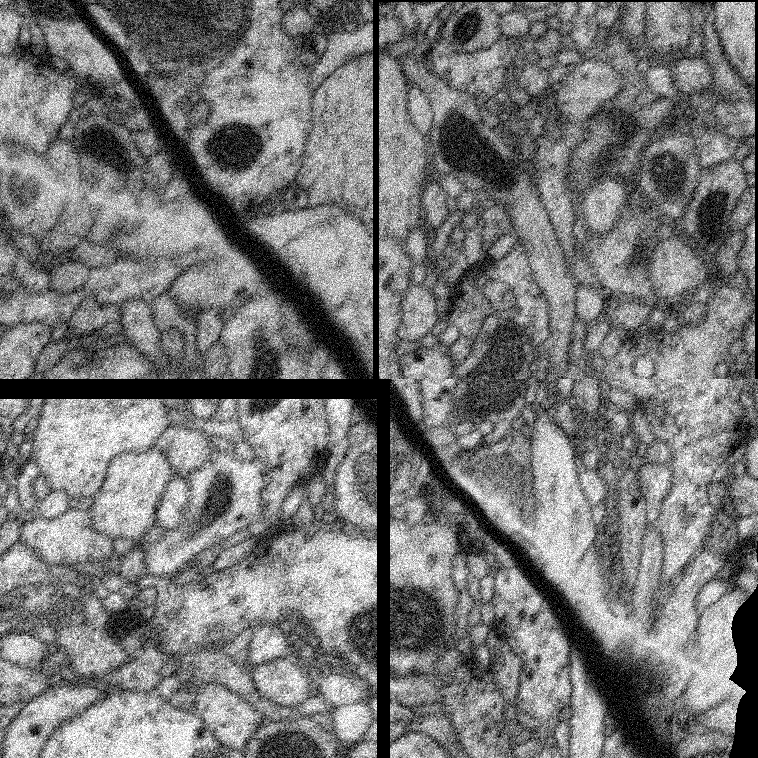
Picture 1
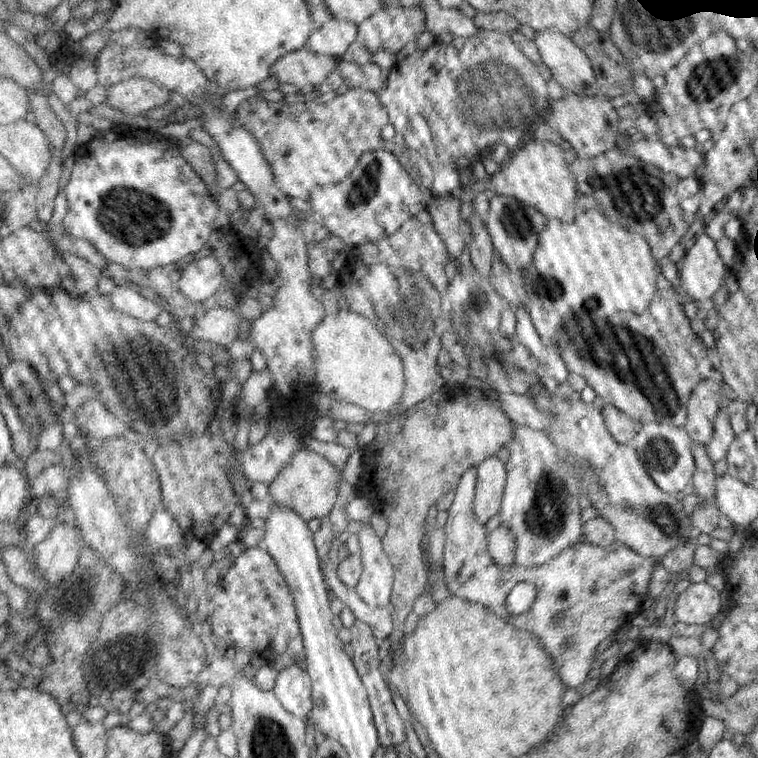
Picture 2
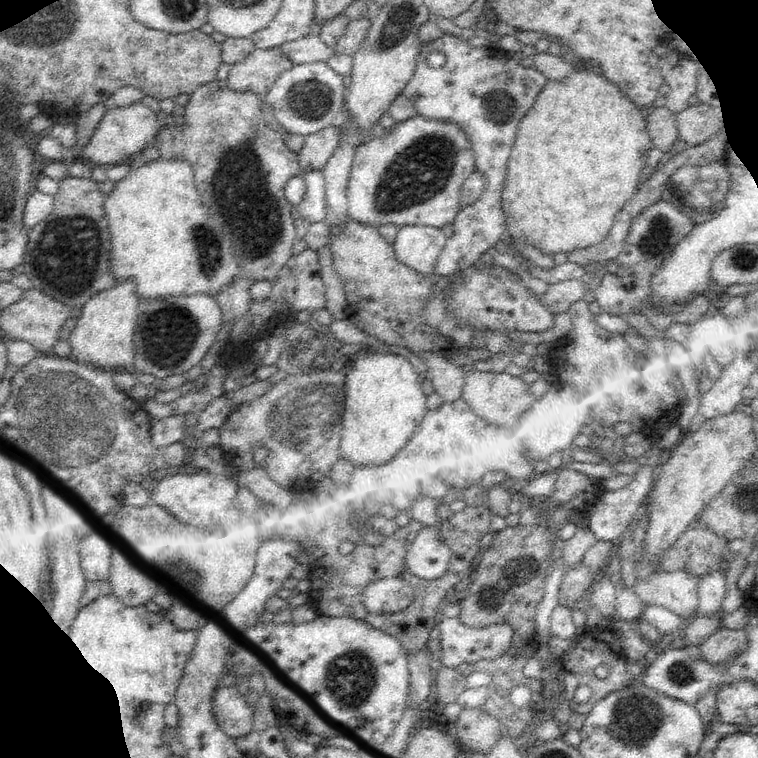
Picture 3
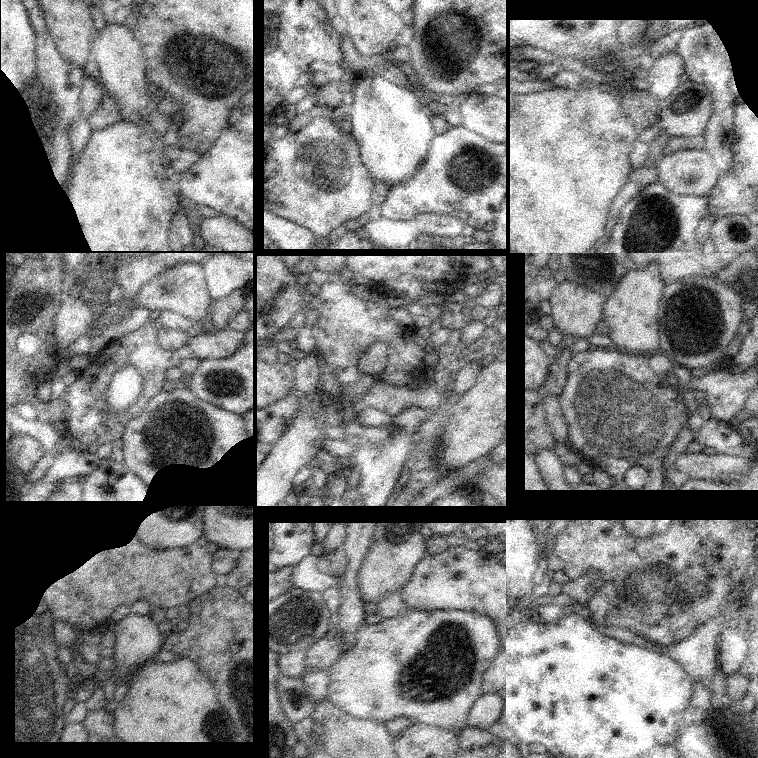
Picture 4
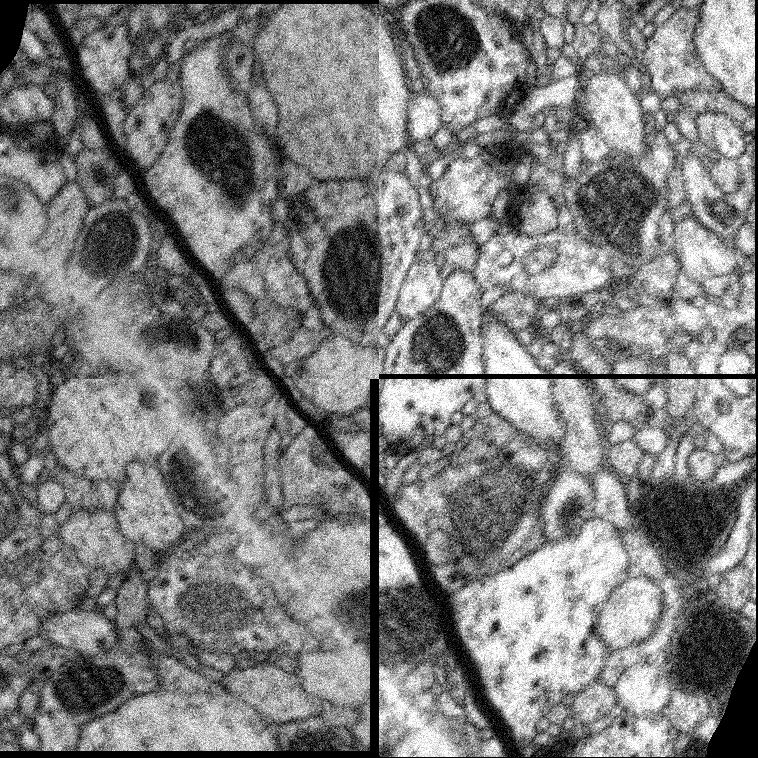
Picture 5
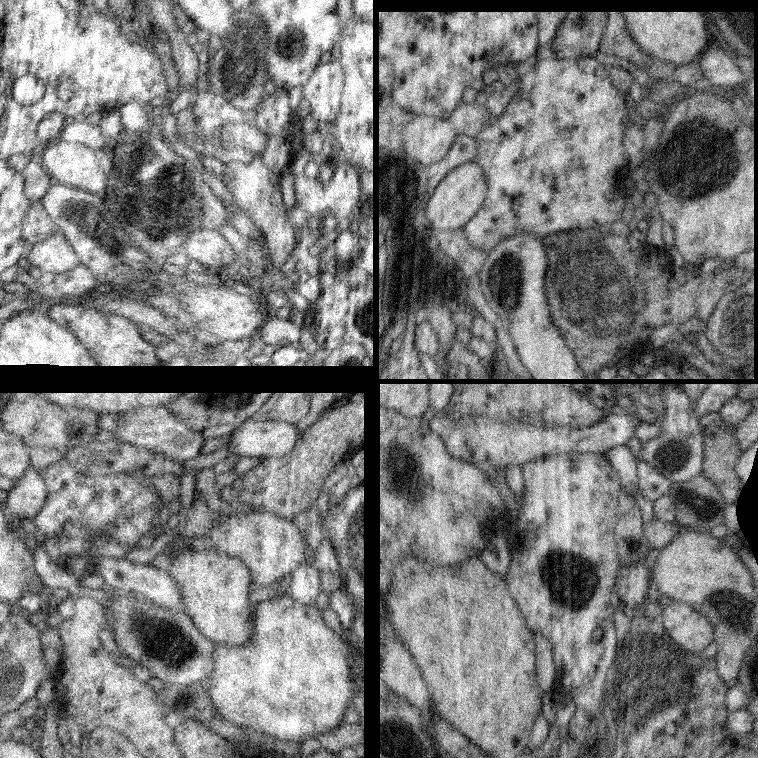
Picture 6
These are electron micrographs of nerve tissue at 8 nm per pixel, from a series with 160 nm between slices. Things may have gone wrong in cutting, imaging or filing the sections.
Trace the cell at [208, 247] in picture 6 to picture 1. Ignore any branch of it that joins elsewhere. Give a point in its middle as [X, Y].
[603, 200]

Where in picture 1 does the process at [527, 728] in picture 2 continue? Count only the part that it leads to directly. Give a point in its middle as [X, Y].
[360, 143]

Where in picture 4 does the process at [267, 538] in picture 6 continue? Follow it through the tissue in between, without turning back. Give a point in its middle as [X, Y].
[576, 310]

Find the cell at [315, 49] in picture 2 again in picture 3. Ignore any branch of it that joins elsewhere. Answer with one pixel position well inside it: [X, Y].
[96, 562]

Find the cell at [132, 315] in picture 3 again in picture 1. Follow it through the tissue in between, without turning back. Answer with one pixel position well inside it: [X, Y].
[124, 505]

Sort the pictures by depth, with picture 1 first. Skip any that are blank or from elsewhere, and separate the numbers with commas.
1, 6, 5, 4, 3, 2

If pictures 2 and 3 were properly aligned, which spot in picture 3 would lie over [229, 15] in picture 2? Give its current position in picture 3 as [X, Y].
[121, 687]

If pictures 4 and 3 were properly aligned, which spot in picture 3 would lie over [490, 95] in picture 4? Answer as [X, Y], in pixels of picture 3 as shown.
[491, 366]

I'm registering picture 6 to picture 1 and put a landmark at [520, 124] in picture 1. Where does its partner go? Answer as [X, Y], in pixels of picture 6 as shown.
[298, 295]

